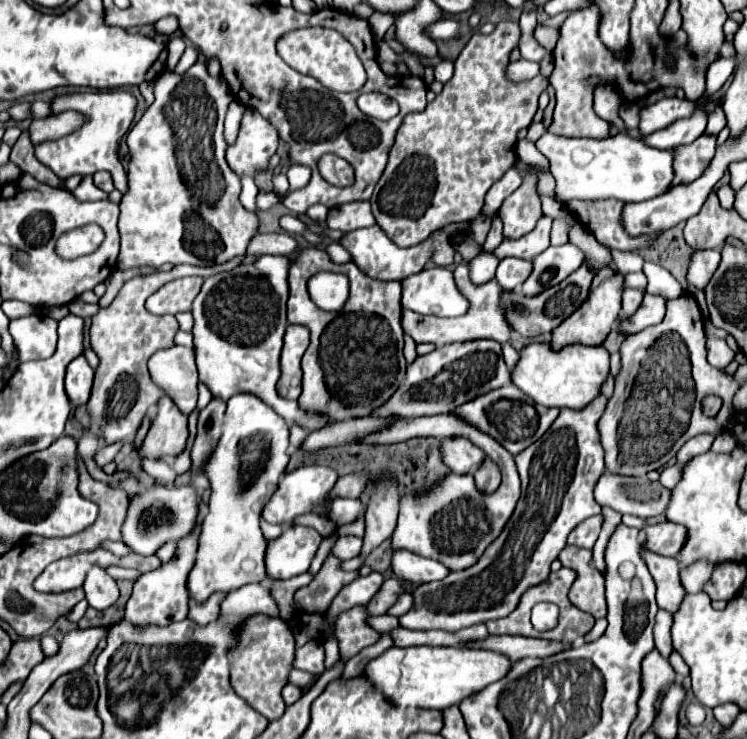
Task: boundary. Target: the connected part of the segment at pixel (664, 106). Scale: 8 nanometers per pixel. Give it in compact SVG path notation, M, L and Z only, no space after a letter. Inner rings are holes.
M666 97L652 105L646 105L640 109L640 125L638 129L642 133L654 133L658 129L668 127L676 119L688 117L694 113L698 103L687 99L673 99Z

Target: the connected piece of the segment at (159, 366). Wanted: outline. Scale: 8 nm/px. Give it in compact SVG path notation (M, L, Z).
M172 345L172 349L158 349L148 359L152 381L188 415L198 399L198 371L194 363L194 349Z

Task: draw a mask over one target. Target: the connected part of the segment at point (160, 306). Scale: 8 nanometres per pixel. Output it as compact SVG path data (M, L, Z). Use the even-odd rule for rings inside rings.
M184 277L176 279L168 285L164 285L156 295L152 295L146 303L148 311L154 315L166 315L166 313L180 313L180 311L190 311L192 301L200 293L202 287L202 277Z

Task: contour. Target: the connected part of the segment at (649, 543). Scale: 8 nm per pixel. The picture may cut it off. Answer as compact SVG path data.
M670 521L660 523L660 525L648 525L644 527L644 533L646 533L644 545L650 551L666 555L666 557L678 557L688 537L688 531L684 529L684 525L676 525Z

